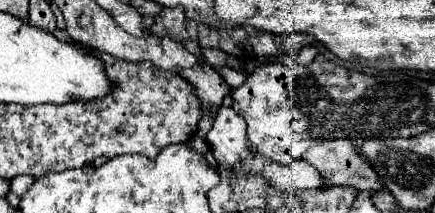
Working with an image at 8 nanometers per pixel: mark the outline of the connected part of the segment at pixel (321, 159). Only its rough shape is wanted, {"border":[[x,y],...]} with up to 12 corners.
{"border":[[349,140],[313,146],[303,160],[325,186],[383,186]]}

